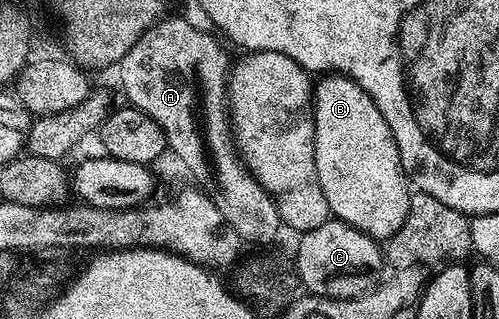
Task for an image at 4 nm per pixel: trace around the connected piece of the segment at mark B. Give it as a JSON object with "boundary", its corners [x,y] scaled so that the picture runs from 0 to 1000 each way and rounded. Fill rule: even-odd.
{"boundary":[[[657,232],[629,276],[633,367],[633,530],[645,608],[653,608],[657,661],[671,687],[709,708],[756,759],[774,759],[814,696],[822,624],[822,567],[802,517],[798,458],[774,395],[774,370],[749,332],[733,282],[725,282],[697,238]]]}

